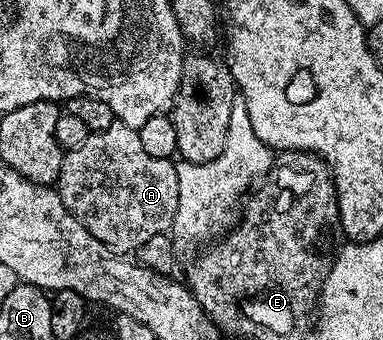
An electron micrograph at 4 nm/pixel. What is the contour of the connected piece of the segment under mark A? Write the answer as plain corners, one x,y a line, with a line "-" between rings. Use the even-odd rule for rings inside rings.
119,121
104,131
104,137
100,137
100,131
98,139
89,134
73,151
65,154
58,190
60,200
73,217
95,239
117,253
135,253
150,237
165,234
178,209
176,163
172,159
150,157
150,153
142,149
139,130
-
118,141
130,141
130,147
122,147
130,151
116,151

